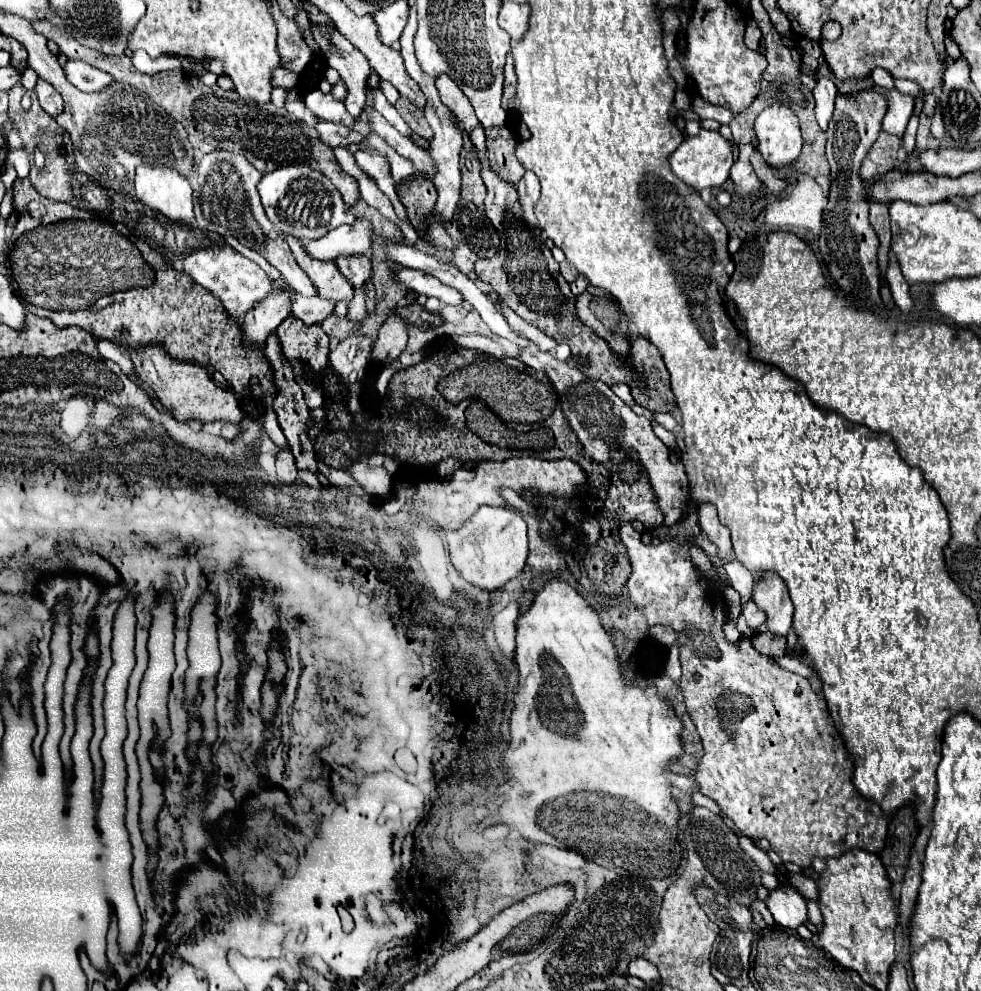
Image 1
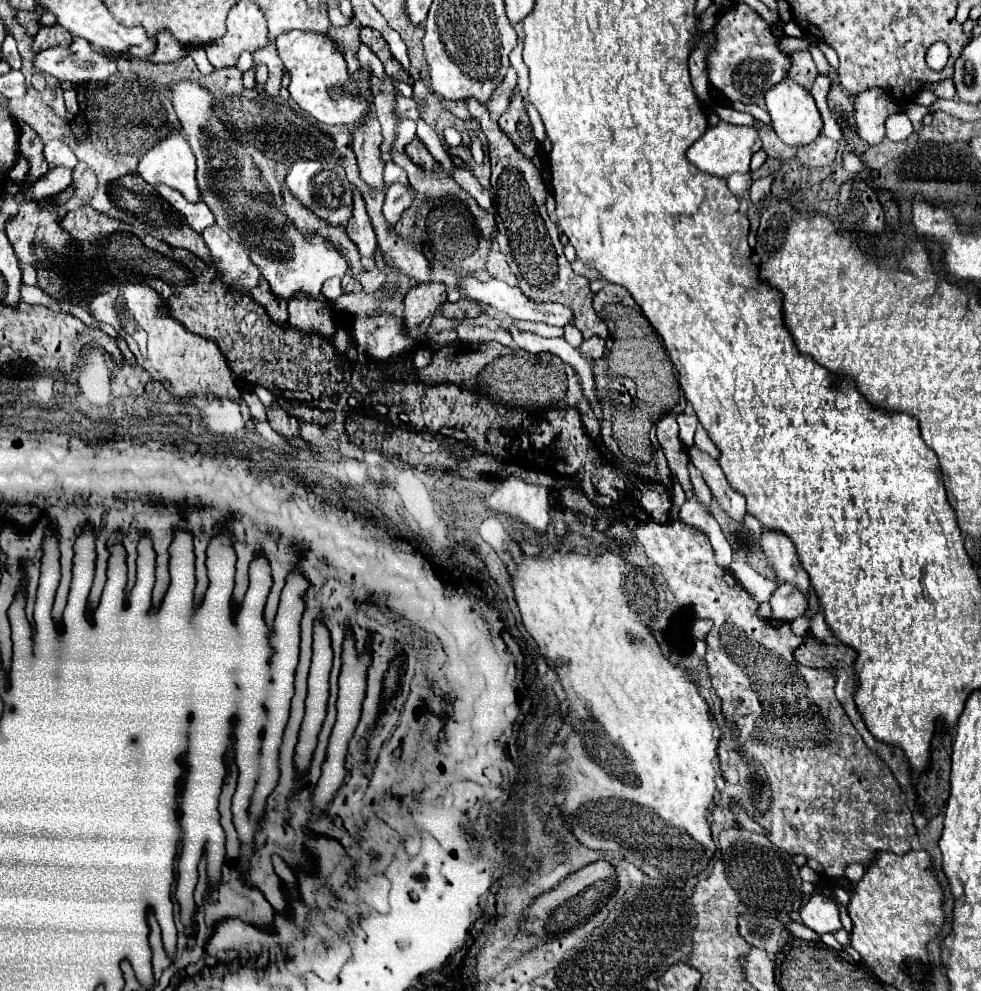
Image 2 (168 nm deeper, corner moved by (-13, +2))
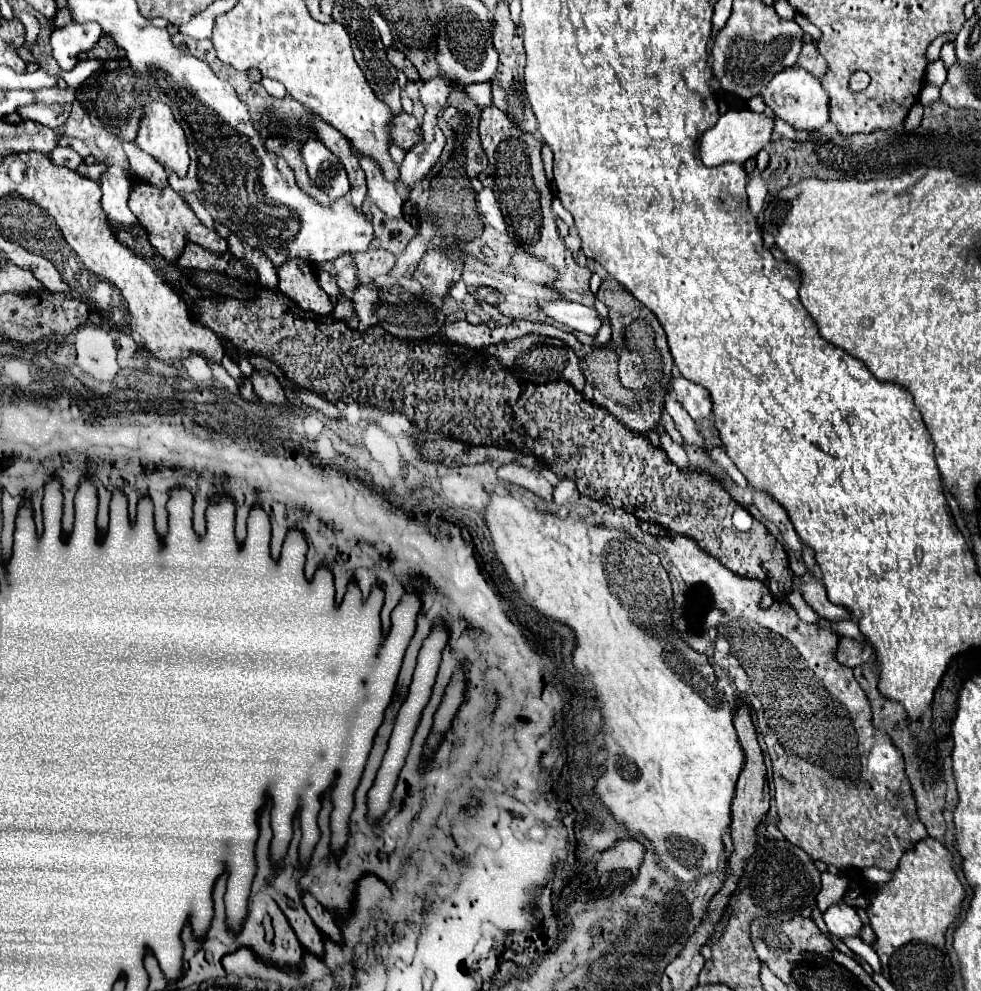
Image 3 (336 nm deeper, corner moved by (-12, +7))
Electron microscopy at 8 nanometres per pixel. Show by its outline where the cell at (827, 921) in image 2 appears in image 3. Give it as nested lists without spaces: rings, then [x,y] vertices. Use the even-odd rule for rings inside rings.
[[[844,902],[828,906],[828,910],[822,914],[822,918],[824,918],[828,930],[840,938],[858,936],[860,926],[862,926],[856,910]]]

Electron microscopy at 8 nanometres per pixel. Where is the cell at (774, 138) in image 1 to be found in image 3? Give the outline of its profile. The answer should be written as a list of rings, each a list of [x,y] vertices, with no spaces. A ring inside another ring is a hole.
[[[792,66],[788,70],[782,70],[768,82],[768,86],[762,92],[762,98],[766,106],[784,122],[788,122],[794,130],[820,130],[828,122],[828,96],[812,74],[806,70],[800,70],[798,66]]]

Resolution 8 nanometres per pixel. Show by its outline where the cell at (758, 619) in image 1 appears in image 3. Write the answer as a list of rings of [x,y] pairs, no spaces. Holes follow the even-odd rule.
[[[804,574],[796,580],[796,588],[800,590],[804,602],[822,618],[828,620],[842,620],[842,618],[850,618],[848,610],[844,610],[842,606],[836,606],[832,602],[828,602],[826,598],[826,590],[822,586],[822,582],[818,582],[816,578],[812,578],[810,574]]]

